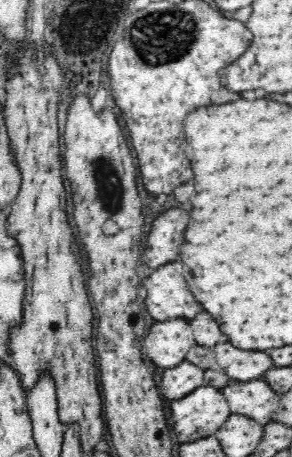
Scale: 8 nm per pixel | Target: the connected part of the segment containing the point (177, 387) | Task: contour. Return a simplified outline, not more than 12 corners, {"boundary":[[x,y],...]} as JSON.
{"boundary":[[191,362],[165,369],[161,394],[177,400],[203,386],[203,370]]}

